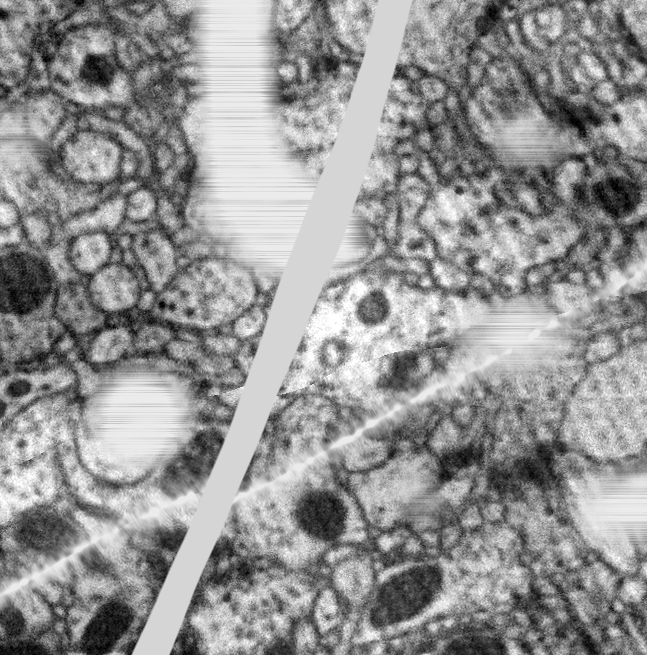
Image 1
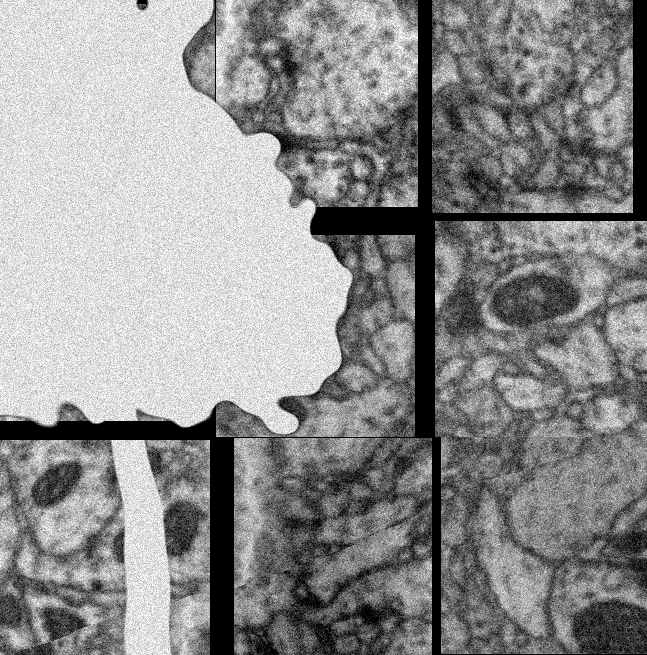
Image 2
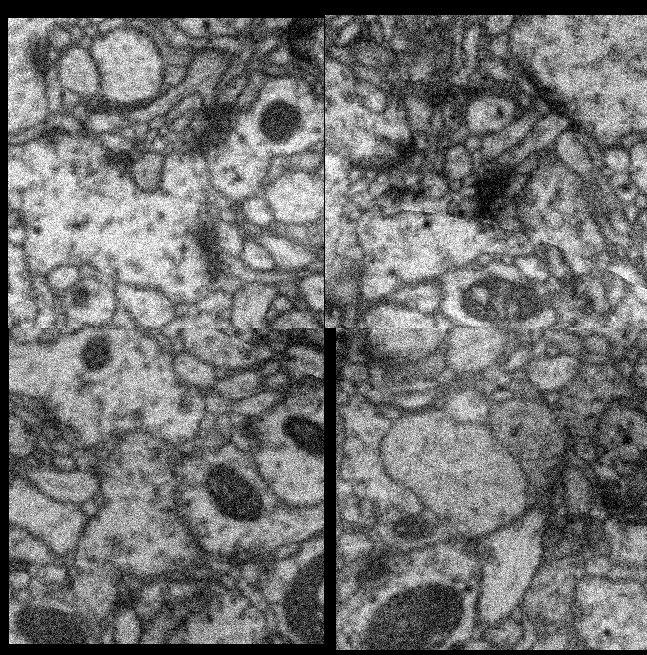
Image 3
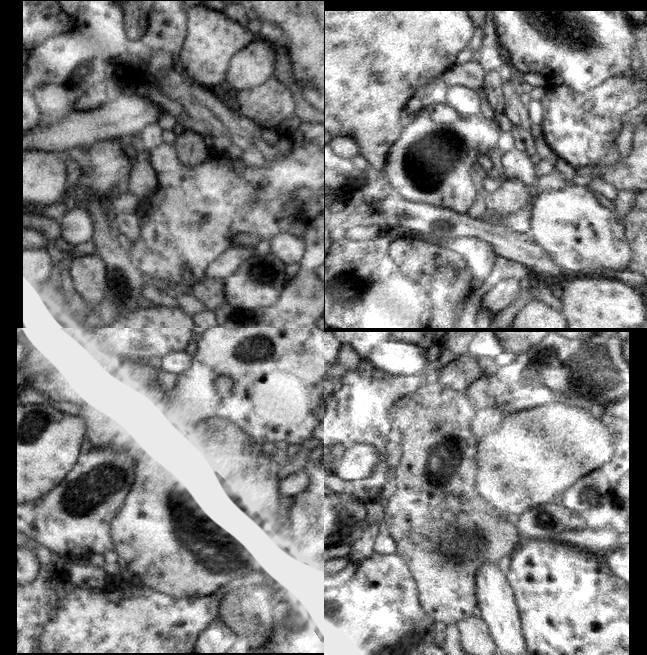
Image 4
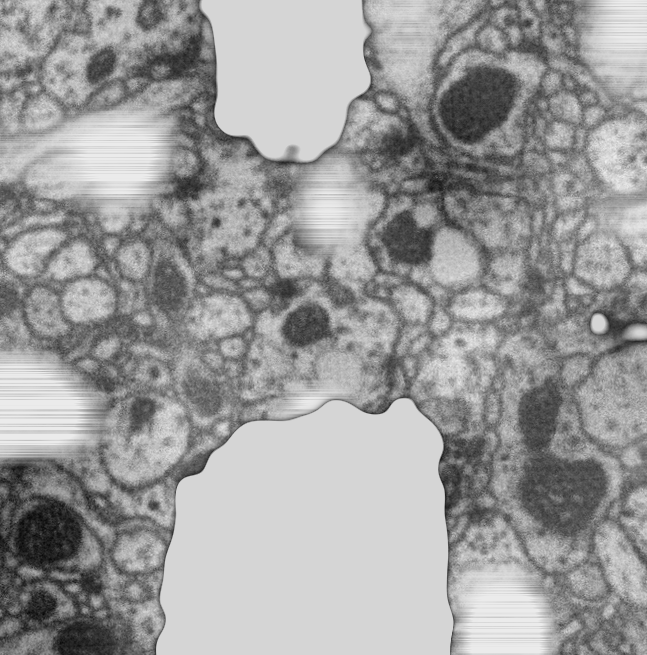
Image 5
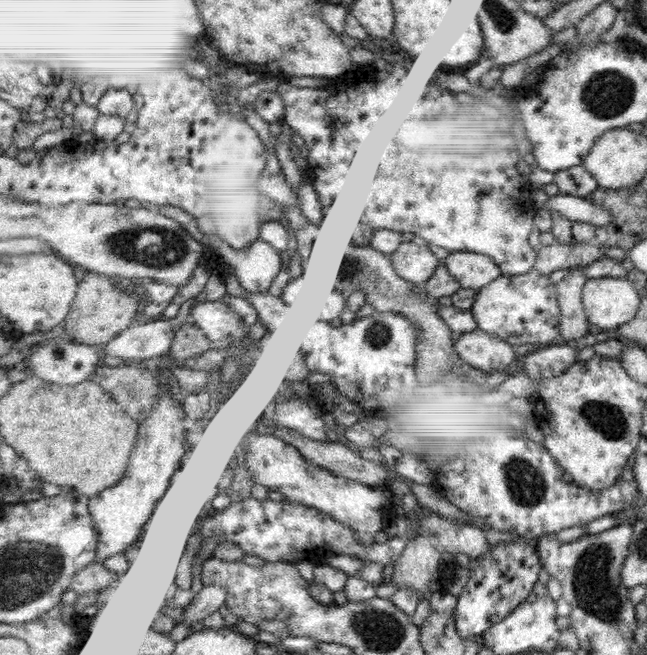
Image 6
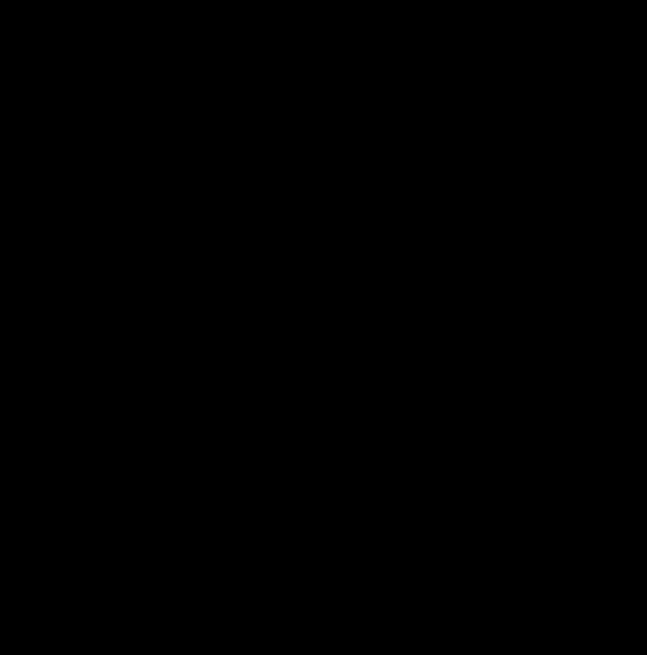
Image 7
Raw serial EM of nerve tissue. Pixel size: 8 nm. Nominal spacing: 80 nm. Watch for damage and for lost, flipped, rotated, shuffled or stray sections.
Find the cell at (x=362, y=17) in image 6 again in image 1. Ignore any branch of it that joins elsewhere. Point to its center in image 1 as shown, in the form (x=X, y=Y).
(x=292, y=4)

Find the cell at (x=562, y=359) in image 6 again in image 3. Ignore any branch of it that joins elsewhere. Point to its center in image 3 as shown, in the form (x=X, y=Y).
(x=240, y=386)

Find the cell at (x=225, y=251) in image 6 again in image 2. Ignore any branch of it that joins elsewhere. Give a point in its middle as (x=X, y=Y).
(x=392, y=343)

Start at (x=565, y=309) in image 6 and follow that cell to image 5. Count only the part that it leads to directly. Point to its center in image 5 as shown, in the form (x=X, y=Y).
(x=132, y=256)

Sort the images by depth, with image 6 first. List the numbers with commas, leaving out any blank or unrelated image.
6, 2, 3, 1, 4, 5

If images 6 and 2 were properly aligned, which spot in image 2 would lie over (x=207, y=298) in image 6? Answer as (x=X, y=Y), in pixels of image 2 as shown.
(x=474, y=360)

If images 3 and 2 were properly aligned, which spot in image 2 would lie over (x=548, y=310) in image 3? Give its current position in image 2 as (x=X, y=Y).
(x=496, y=311)

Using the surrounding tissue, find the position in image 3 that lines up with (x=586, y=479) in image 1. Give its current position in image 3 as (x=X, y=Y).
(x=508, y=542)

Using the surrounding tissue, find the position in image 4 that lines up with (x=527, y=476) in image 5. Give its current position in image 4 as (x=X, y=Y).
(x=424, y=524)

